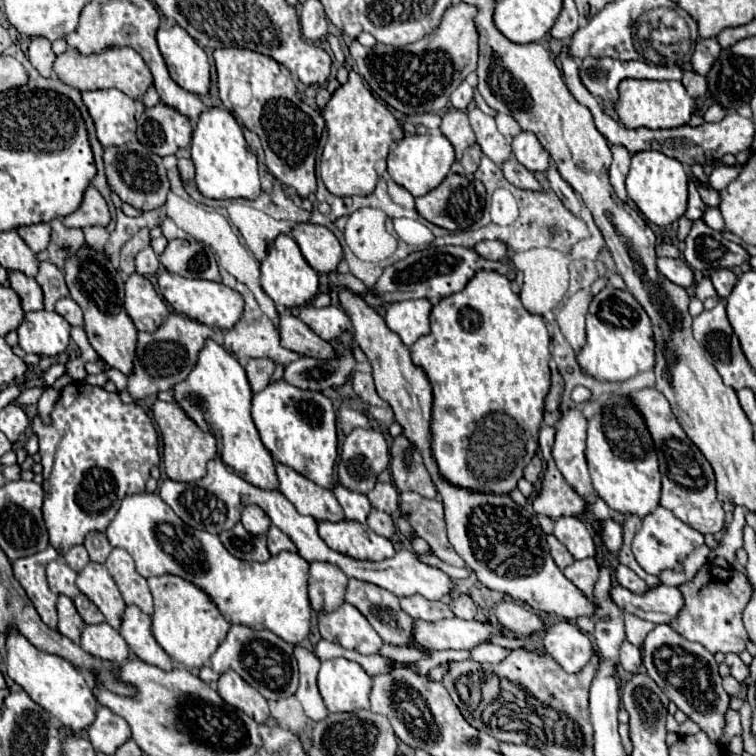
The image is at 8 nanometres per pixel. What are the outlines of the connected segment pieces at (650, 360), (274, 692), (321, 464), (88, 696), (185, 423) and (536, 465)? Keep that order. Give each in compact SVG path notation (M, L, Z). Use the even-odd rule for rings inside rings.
M605 287L599 291L587 311L587 341L577 353L577 363L585 375L597 381L627 381L655 365L655 343L651 321L645 309L627 291Z
M233 625L227 637L221 641L217 651L211 657L211 667L215 673L223 673L227 669L235 669L251 687L255 687L265 699L281 699L291 697L297 691L297 661L293 657L293 645L279 639L275 633L267 629L251 629L243 625Z
M283 381L267 385L261 393L253 395L253 421L261 435L263 445L269 449L275 461L295 469L297 473L315 481L319 487L331 489L333 469L335 469L335 459L337 459L337 427L335 427L333 405L323 393L299 391L297 387L291 387L289 383L283 383Z
M9 631L7 635L7 675L17 685L21 685L35 703L39 703L47 713L57 717L73 733L85 731L95 721L99 703L83 675L69 661L39 651L17 631Z
M157 399L153 405L153 419L157 421L163 435L163 463L167 477L173 481L195 481L207 475L207 461L217 457L215 435L201 431L197 423L175 401L165 403Z
M533 457L533 459L531 459L531 463L525 467L525 471L523 471L523 473L525 473L523 477L525 477L527 481L535 483L535 481L539 479L539 475L541 475L541 459L539 459L539 457Z

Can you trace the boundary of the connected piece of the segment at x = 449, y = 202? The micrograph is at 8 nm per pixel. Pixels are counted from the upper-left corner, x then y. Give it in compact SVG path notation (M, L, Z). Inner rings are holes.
M449 173L439 187L435 187L427 195L415 199L415 209L423 219L427 219L429 223L439 225L443 229L449 229L449 231L469 229L473 223L477 223L483 217L485 187L479 179L467 179L463 175Z

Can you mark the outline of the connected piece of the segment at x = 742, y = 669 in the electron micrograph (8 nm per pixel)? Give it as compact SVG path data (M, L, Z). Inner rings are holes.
M727 655L727 659L725 659L725 663L729 665L729 669L731 669L731 675L739 681L739 683L743 683L745 681L745 677L749 675L749 667L739 659L739 655Z

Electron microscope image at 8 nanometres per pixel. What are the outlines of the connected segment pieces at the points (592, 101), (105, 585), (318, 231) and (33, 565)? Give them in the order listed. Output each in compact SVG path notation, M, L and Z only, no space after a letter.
M569 41L563 43L563 49L561 49L561 69L563 69L563 77L565 77L565 85L567 89L571 91L571 95L589 107L591 115L593 115L593 121L595 121L595 127L599 129L599 133L603 133L603 137L609 141L609 145L623 145L631 155L637 155L641 151L663 151L665 155L669 157L675 157L679 159L681 163L685 165L709 165L709 163L717 163L723 159L723 155L727 153L741 153L745 149L749 149L751 141L753 141L753 123L751 119L745 119L737 113L729 113L725 119L717 121L717 123L703 123L699 127L691 127L691 125L681 125L681 127L675 127L675 129L625 129L619 121L611 119L601 107L599 107L599 101L583 87L583 83L579 81L579 73L577 73L577 59L571 55L569 51Z
M89 563L79 575L77 575L77 587L83 595L87 595L99 611L105 615L107 623L113 629L121 627L123 611L125 611L125 601L111 579L109 571L101 563Z
M301 223L295 225L293 237L299 243L303 257L317 273L329 275L337 271L339 263L343 261L343 249L337 237L327 227Z
M49 545L45 551L39 551L29 557L21 557L13 561L13 575L25 589L27 597L35 605L39 617L43 619L45 625L51 629L57 629L57 613L55 613L55 603L57 595L53 595L47 587L47 577L45 577L45 567L49 561L57 557L57 551Z

